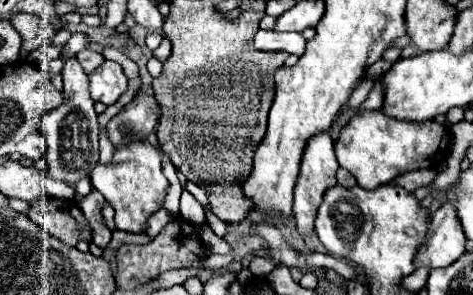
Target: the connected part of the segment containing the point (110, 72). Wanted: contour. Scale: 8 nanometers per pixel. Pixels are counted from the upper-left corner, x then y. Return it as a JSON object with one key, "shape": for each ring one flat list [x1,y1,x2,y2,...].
{"shape":[[104,61,96,71,88,75,90,97,104,105,114,105,126,91,128,79,116,61]]}

